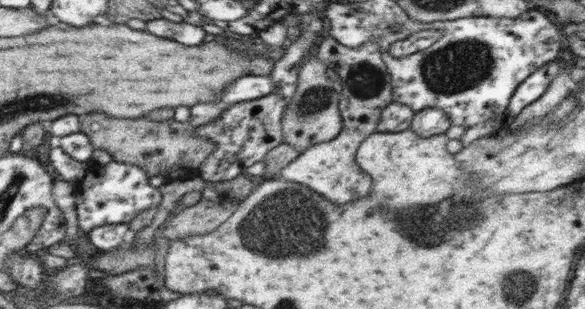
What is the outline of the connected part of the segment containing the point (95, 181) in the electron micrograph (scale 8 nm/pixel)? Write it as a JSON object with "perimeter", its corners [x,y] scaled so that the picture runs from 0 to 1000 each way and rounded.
{"perimeter":[[[191,518],[147,550],[144,573],[126,595],[126,683],[135,748],[150,754],[161,735],[217,722],[248,676],[268,667],[274,650],[270,608],[253,595],[250,560],[234,537]]]}

